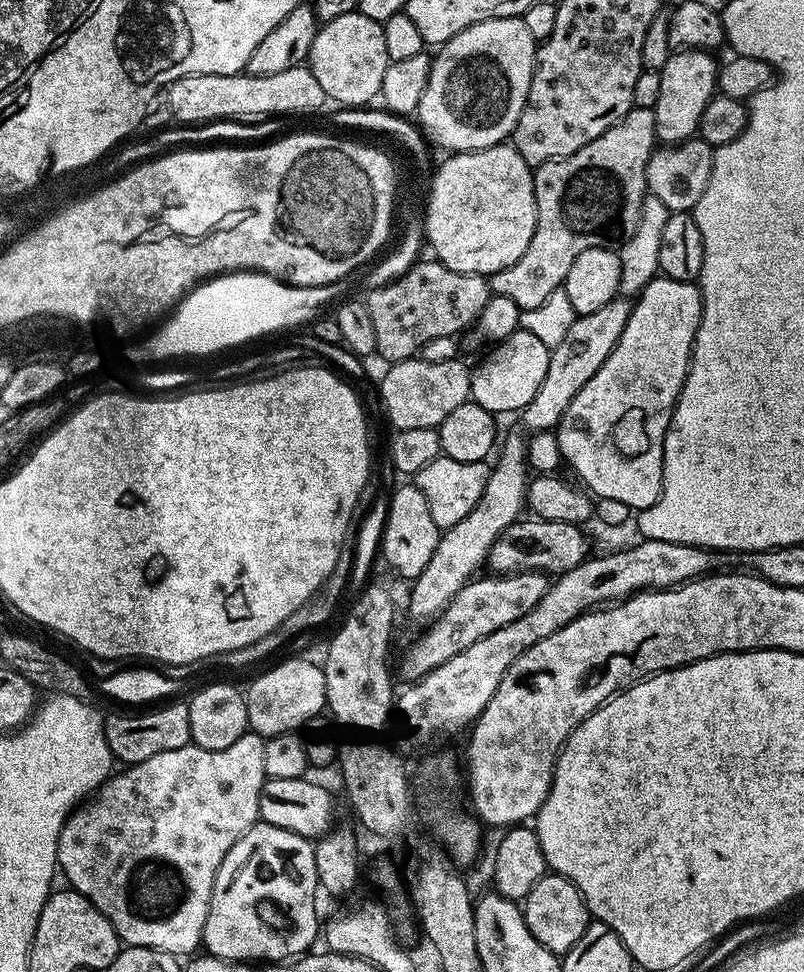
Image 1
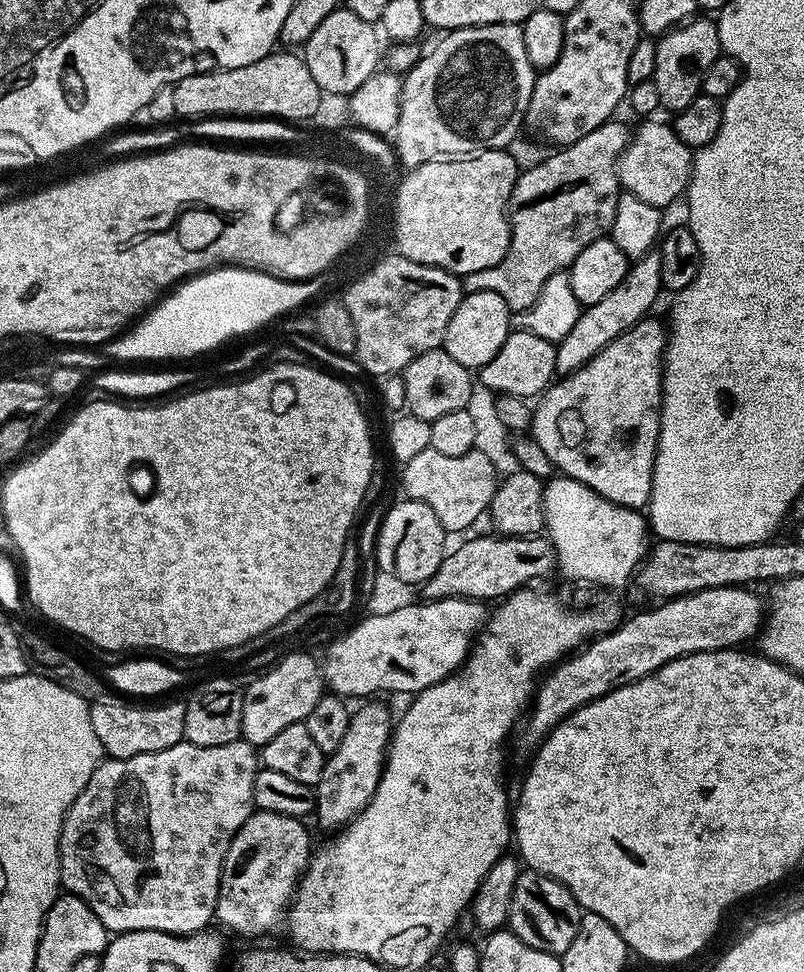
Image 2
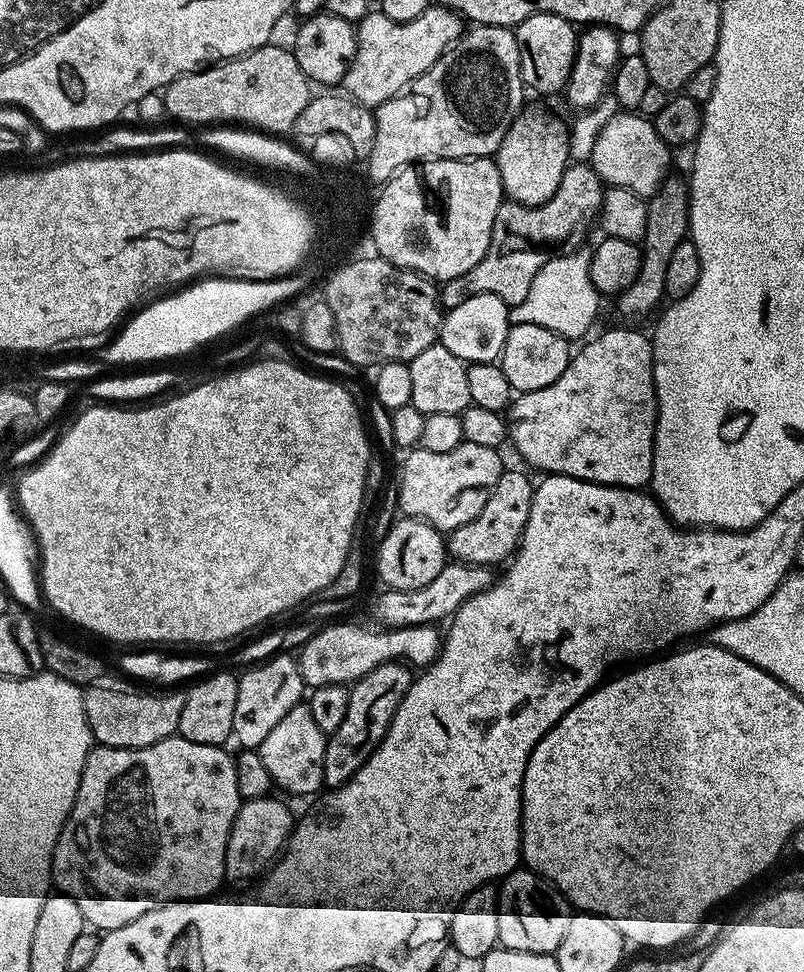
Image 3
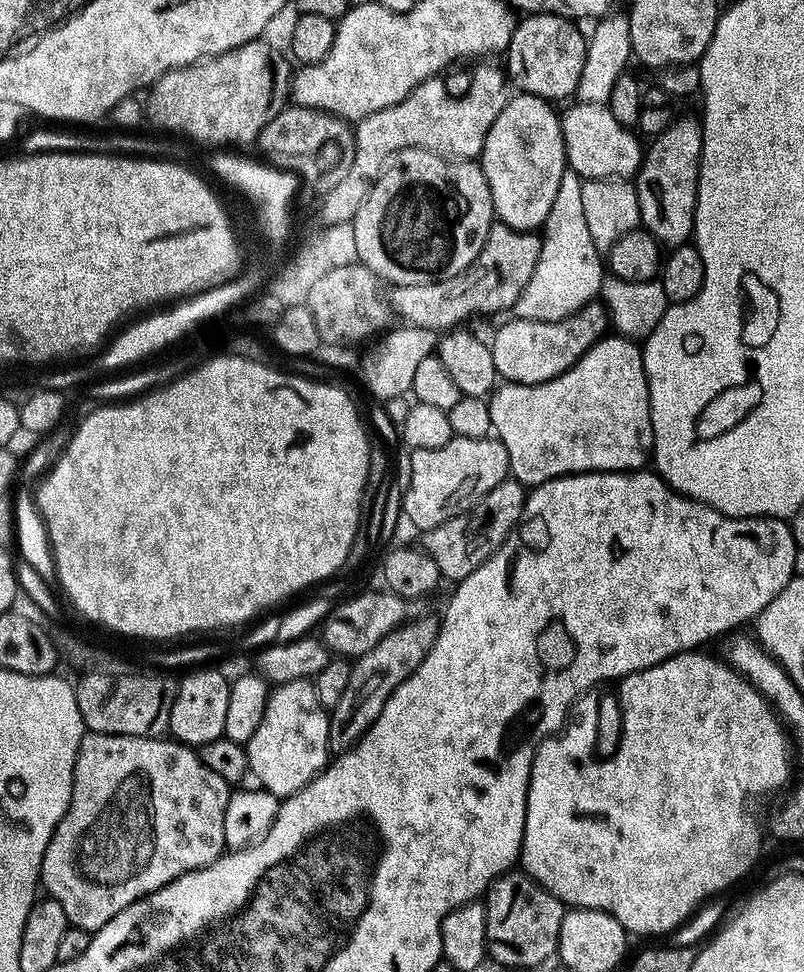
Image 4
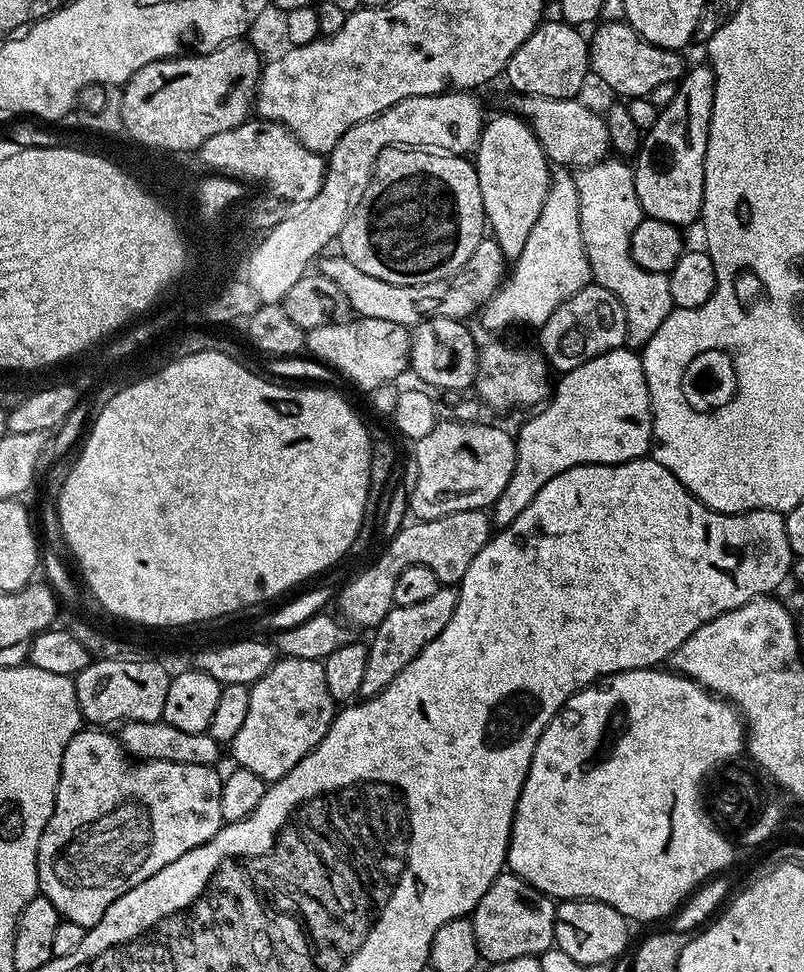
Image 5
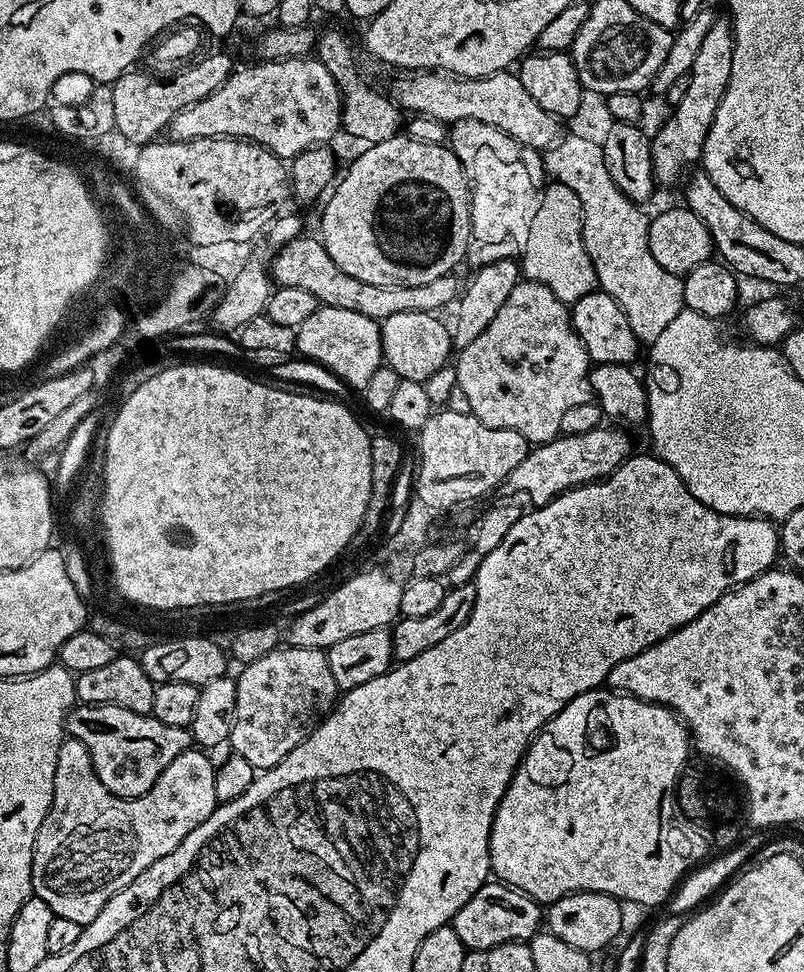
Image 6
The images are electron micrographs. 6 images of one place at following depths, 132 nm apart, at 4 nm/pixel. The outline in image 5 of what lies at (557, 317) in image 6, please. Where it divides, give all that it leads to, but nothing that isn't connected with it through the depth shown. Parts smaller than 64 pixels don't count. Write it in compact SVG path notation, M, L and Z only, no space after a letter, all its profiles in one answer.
M488 344L484 348L483 345L479 349L474 392L500 412L507 408L528 408L531 404L543 405L550 396L550 365L535 347L532 348L511 348L508 344Z

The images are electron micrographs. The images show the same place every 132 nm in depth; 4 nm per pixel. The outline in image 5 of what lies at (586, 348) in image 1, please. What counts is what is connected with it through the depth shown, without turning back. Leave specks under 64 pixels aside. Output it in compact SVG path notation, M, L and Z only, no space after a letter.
M696 64L687 69L684 75L680 77L676 85L674 99L671 100L670 106L659 109L656 114L654 126L643 133L640 151L634 156L634 186L638 190L638 202L642 206L645 217L649 220L658 222L670 222L675 228L687 229L687 224L692 224L701 219L704 210L704 159L706 158L706 146L708 145L708 135L712 125L712 111L714 110L714 90L716 89L716 75L714 70L707 64Z

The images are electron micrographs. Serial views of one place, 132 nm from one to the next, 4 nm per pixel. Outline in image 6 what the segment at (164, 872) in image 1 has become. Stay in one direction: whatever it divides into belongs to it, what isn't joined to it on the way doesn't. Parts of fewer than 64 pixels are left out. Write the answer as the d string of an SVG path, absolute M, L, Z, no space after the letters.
M71 738L60 741L56 769L54 770L54 794L50 802L50 810L38 826L38 838L32 855L32 891L46 906L50 906L53 916L70 918L79 924L88 924L100 913L102 906L118 894L142 870L149 868L154 861L170 854L210 814L217 806L214 794L214 778L217 765L207 751L189 750L178 754L166 770L154 782L152 789L133 800L123 800L120 796L110 794L106 786L98 778L94 766L90 762L90 754L82 742Z

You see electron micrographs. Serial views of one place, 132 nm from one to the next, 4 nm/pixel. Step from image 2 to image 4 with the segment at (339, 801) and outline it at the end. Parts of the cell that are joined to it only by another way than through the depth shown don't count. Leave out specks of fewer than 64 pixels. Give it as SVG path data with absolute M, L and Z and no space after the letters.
M425 614L416 620L407 620L402 626L398 626L374 650L366 650L366 654L355 657L350 674L350 683L346 685L346 690L342 693L342 699L338 701L338 706L330 710L328 718L328 746L333 753L349 752L355 748L356 743L370 730L370 726L382 714L382 706L422 666L426 654L436 641L436 635L440 629L440 621L432 614Z

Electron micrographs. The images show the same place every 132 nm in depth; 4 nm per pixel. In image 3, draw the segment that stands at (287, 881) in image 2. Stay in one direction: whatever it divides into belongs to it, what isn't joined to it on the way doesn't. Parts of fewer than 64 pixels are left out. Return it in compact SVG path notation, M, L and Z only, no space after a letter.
M269 794L257 800L245 800L241 803L226 846L224 874L229 881L255 881L283 853L292 834L294 816L292 820L291 810L274 797L275 795Z

